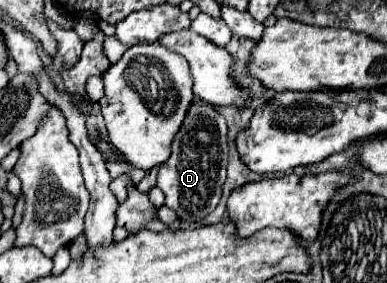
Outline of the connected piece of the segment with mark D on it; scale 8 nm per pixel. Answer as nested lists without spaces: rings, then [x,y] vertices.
[[[191,103],[185,121],[171,145],[171,157],[159,165],[157,187],[165,193],[165,205],[177,211],[179,221],[199,221],[209,215],[221,197],[221,187],[225,183],[229,163],[227,145],[227,121],[225,117],[207,103]]]

